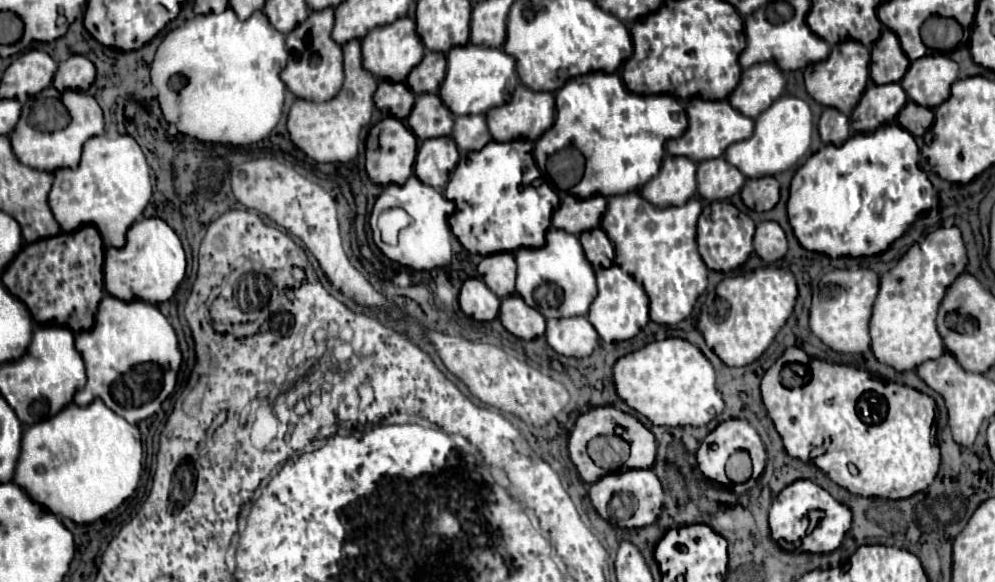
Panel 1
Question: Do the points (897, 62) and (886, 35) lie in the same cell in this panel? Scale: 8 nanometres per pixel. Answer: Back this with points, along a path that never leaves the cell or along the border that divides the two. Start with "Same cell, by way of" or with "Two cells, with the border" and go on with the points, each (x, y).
Same cell, by way of (893, 49)

